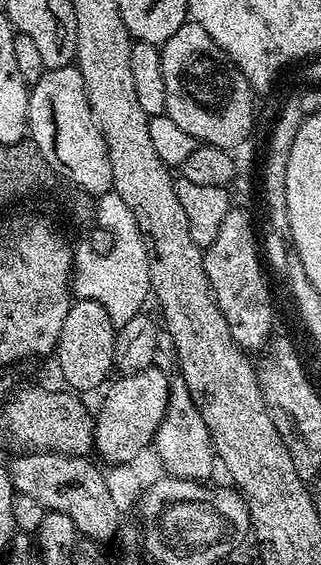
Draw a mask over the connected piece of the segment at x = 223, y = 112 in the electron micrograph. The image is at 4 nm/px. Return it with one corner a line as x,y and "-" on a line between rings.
191,20
182,24
170,40
160,46
160,59
162,60
162,80
166,80
166,113
182,132
190,132
197,143
206,146
223,146
233,148
240,146
252,134
252,121
256,118
256,106
252,103
254,91
252,85
246,80
244,73
228,61
223,48
214,44
214,36
202,28
202,24

